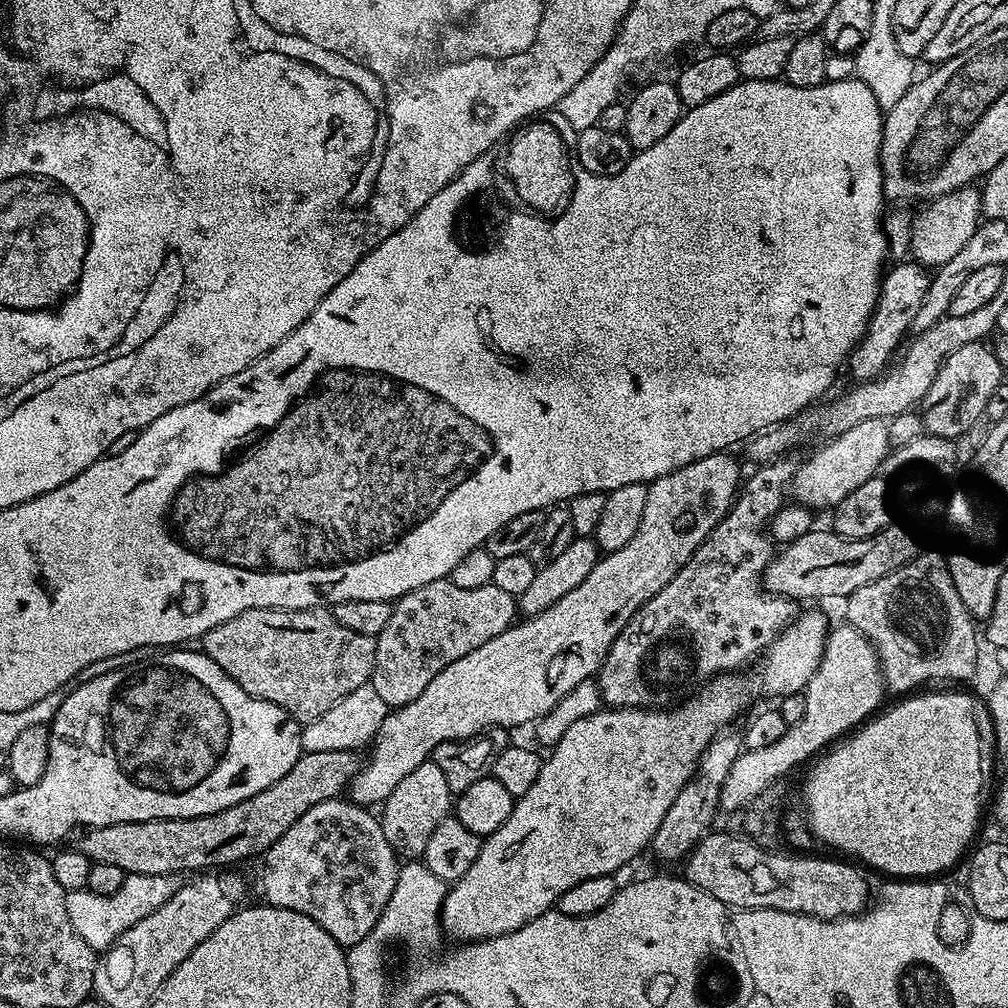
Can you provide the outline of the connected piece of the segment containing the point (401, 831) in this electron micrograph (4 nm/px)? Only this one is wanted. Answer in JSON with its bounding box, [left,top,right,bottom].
[378,759,454,858]

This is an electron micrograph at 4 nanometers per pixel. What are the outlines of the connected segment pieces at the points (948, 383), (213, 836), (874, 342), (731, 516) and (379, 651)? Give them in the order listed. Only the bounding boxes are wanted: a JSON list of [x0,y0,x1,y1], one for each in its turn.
[[922,341,1006,441],[74,750,362,876],[846,262,930,382],[598,458,798,708],[370,578,517,709]]

